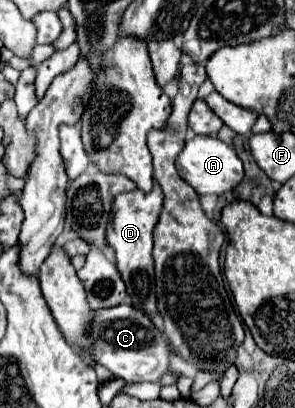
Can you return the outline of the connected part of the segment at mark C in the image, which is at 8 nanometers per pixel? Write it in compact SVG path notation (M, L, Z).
M122 303L114 309L98 311L92 325L92 337L94 337L94 357L98 365L104 365L112 375L122 377L126 383L138 381L160 383L160 379L170 371L170 355L174 353L170 341L134 305Z

